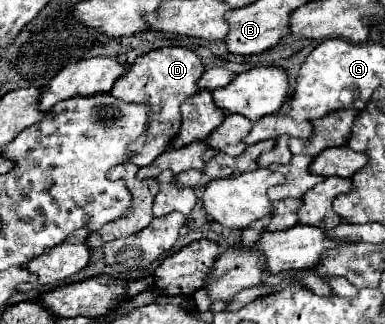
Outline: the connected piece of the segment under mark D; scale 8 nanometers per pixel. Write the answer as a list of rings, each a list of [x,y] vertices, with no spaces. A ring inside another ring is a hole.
[[[170,46],[170,48],[160,48],[160,50],[152,50],[140,58],[136,58],[136,62],[128,68],[128,72],[118,78],[118,82],[112,88],[112,94],[124,102],[140,102],[140,104],[152,104],[158,106],[160,112],[154,114],[150,118],[150,126],[148,130],[130,144],[130,152],[134,152],[134,158],[130,158],[130,162],[138,164],[138,166],[148,166],[158,154],[162,154],[162,150],[166,150],[170,146],[170,142],[174,140],[174,136],[180,130],[180,122],[182,122],[182,114],[180,114],[180,106],[182,102],[186,102],[188,98],[192,98],[198,92],[198,78],[204,72],[204,64],[200,60],[200,56],[192,50],[192,48],[180,48],[180,46]]]

